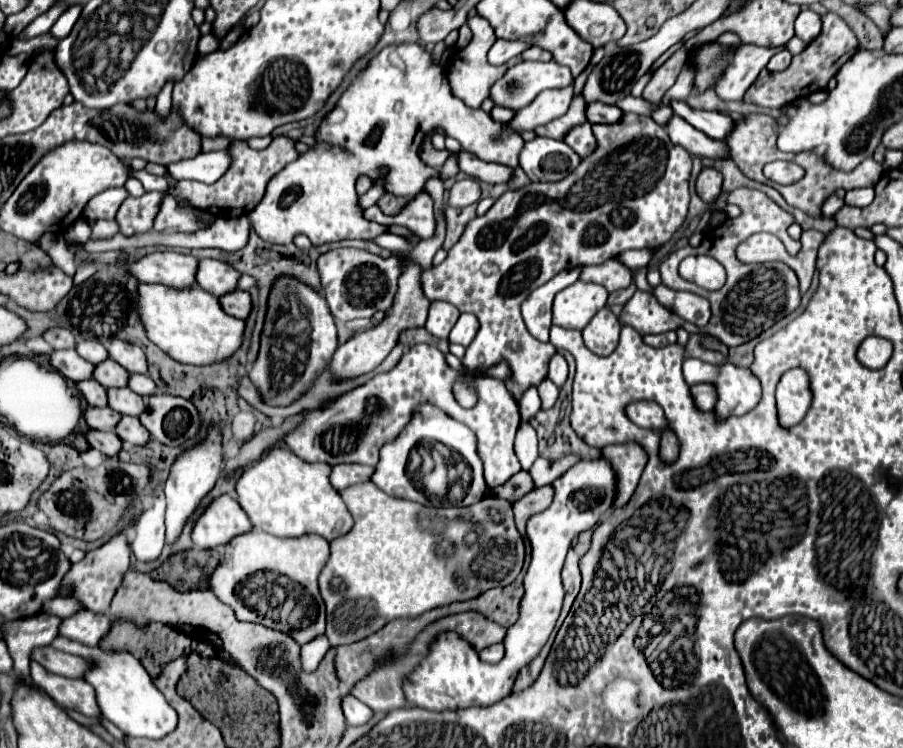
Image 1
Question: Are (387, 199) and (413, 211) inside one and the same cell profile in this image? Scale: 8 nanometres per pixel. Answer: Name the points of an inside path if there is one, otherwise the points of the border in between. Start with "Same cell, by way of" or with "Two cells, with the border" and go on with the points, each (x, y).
Two cells, with the border (375, 205), (385, 215), (393, 216), (398, 215), (404, 209), (405, 203), (408, 203), (411, 198)

